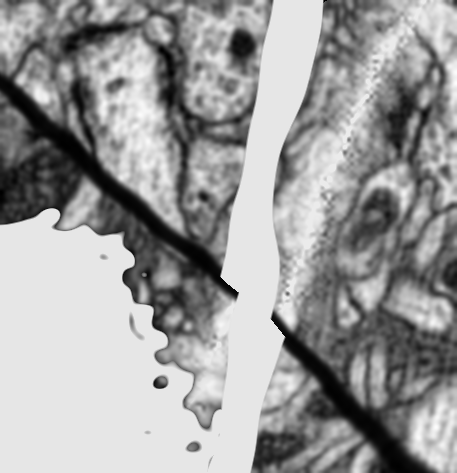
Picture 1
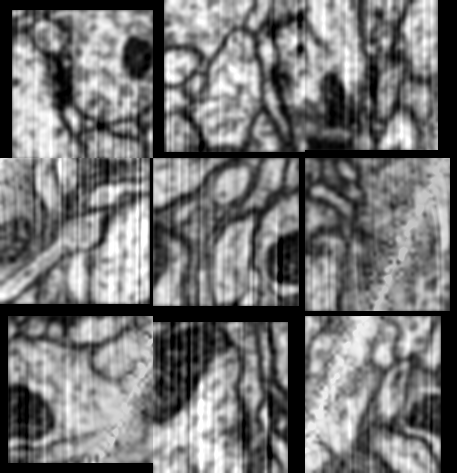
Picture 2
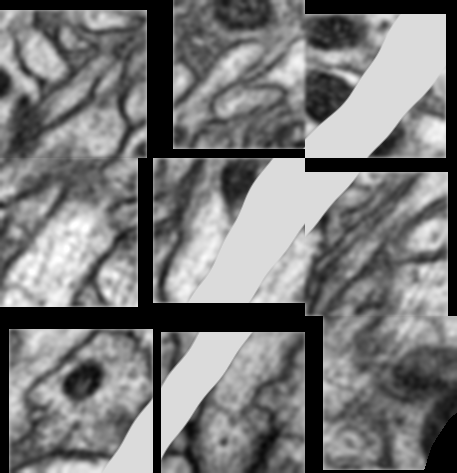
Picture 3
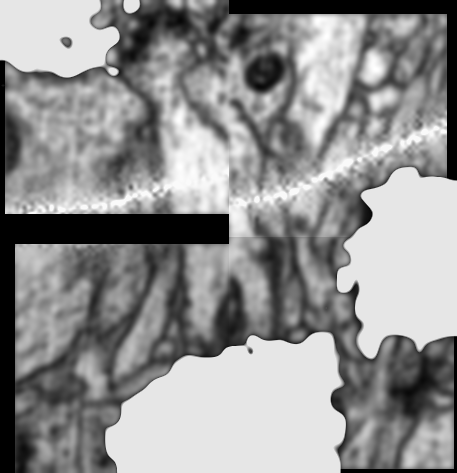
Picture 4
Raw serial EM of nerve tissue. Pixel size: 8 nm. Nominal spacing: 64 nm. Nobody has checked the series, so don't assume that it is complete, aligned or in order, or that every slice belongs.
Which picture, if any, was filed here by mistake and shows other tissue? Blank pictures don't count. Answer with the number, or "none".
none

